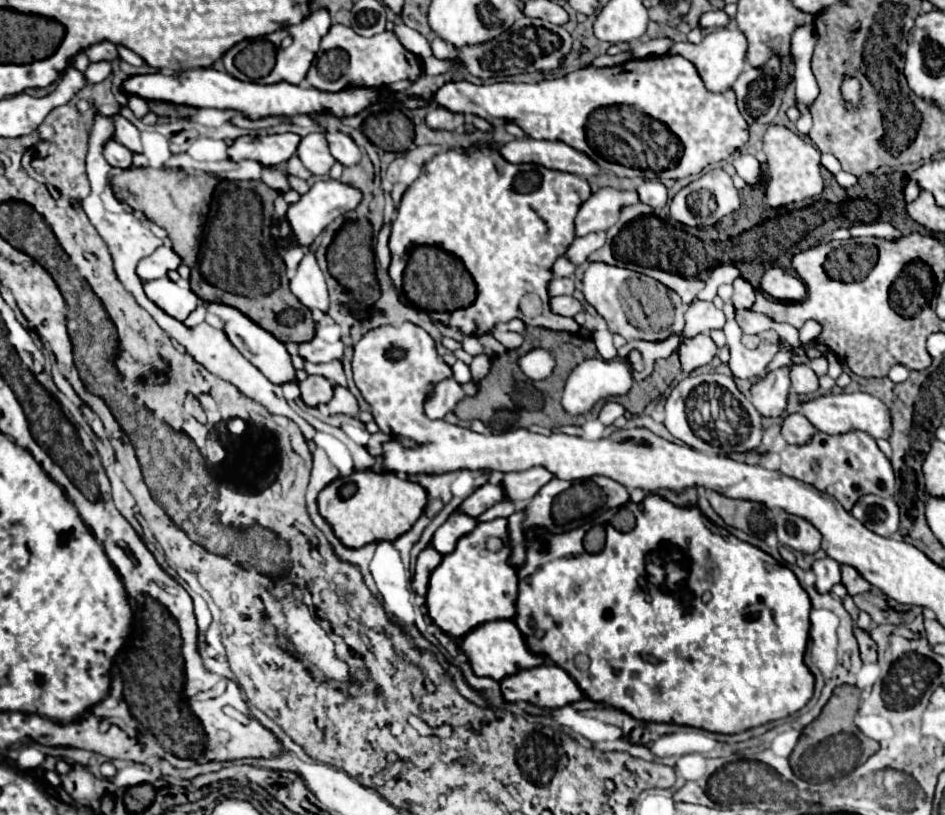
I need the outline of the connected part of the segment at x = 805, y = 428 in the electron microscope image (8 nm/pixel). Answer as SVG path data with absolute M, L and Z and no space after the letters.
M803 414L787 416L781 426L781 436L789 444L805 444L805 442L809 442L809 438L813 438L815 432L817 432L815 426Z

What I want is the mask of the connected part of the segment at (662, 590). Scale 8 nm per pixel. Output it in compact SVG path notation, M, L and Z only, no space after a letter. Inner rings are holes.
M649 498L643 504L629 502L627 508L637 518L637 526L631 532L617 532L611 530L607 538L607 546L599 554L587 554L583 546L583 538L589 529L589 524L583 524L577 530L565 532L565 534L547 534L543 529L530 532L531 540L527 548L527 562L517 570L519 578L519 596L517 596L517 614L515 622L521 634L525 634L525 642L529 642L529 650L537 650L537 654L545 654L549 662L555 666L561 666L575 682L581 686L581 692L585 698L593 702L601 702L607 706L617 706L617 710L625 710L627 714L633 714L633 718L641 718L641 722L671 722L671 724L685 724L703 728L717 734L739 734L751 728L757 728L761 724L781 720L797 710L801 710L813 696L813 674L803 664L803 654L809 638L809 612L811 602L805 590L799 586L795 574L781 566L773 556L765 554L763 550L737 540L731 536L725 528L715 526L711 520L703 516L703 512L695 508L679 508L671 502L659 498ZM655 552L663 552L665 560L657 564L657 570L647 570L647 558ZM663 638L663 654L659 656L653 652L655 642Z

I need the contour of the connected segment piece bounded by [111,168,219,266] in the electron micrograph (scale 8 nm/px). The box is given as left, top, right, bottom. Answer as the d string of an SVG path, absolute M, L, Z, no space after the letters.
M127 168L111 178L111 190L117 200L125 202L131 210L139 210L149 222L157 224L167 232L173 252L183 264L193 266L199 252L201 222L207 216L211 194L219 178L209 174L189 176L183 170L155 170L155 168Z

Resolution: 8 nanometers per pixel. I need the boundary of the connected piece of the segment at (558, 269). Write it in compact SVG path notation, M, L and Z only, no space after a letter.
M561 256L561 258L557 258L557 262L553 264L553 276L573 276L575 274L575 266L565 258L565 256Z

